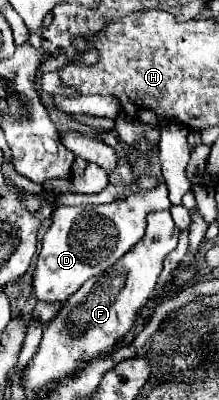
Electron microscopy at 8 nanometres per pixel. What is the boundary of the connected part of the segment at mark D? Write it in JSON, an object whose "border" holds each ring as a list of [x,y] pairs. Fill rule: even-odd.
{"border":[[[164,178],[152,190],[142,190],[126,200],[110,204],[82,204],[58,206],[52,212],[52,226],[44,234],[42,250],[34,270],[36,300],[46,304],[62,304],[68,300],[88,278],[108,270],[132,246],[136,246],[146,232],[146,216],[156,210],[170,208],[168,186]]]}

